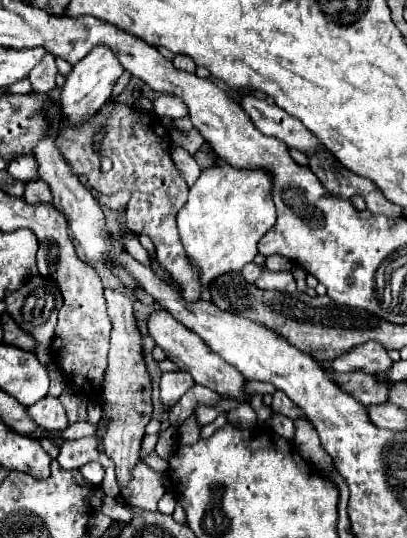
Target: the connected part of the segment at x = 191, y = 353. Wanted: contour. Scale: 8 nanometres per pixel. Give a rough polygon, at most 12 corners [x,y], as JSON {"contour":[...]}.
{"contour":[[167,311],[149,335],[195,383],[247,401],[245,377]]}

